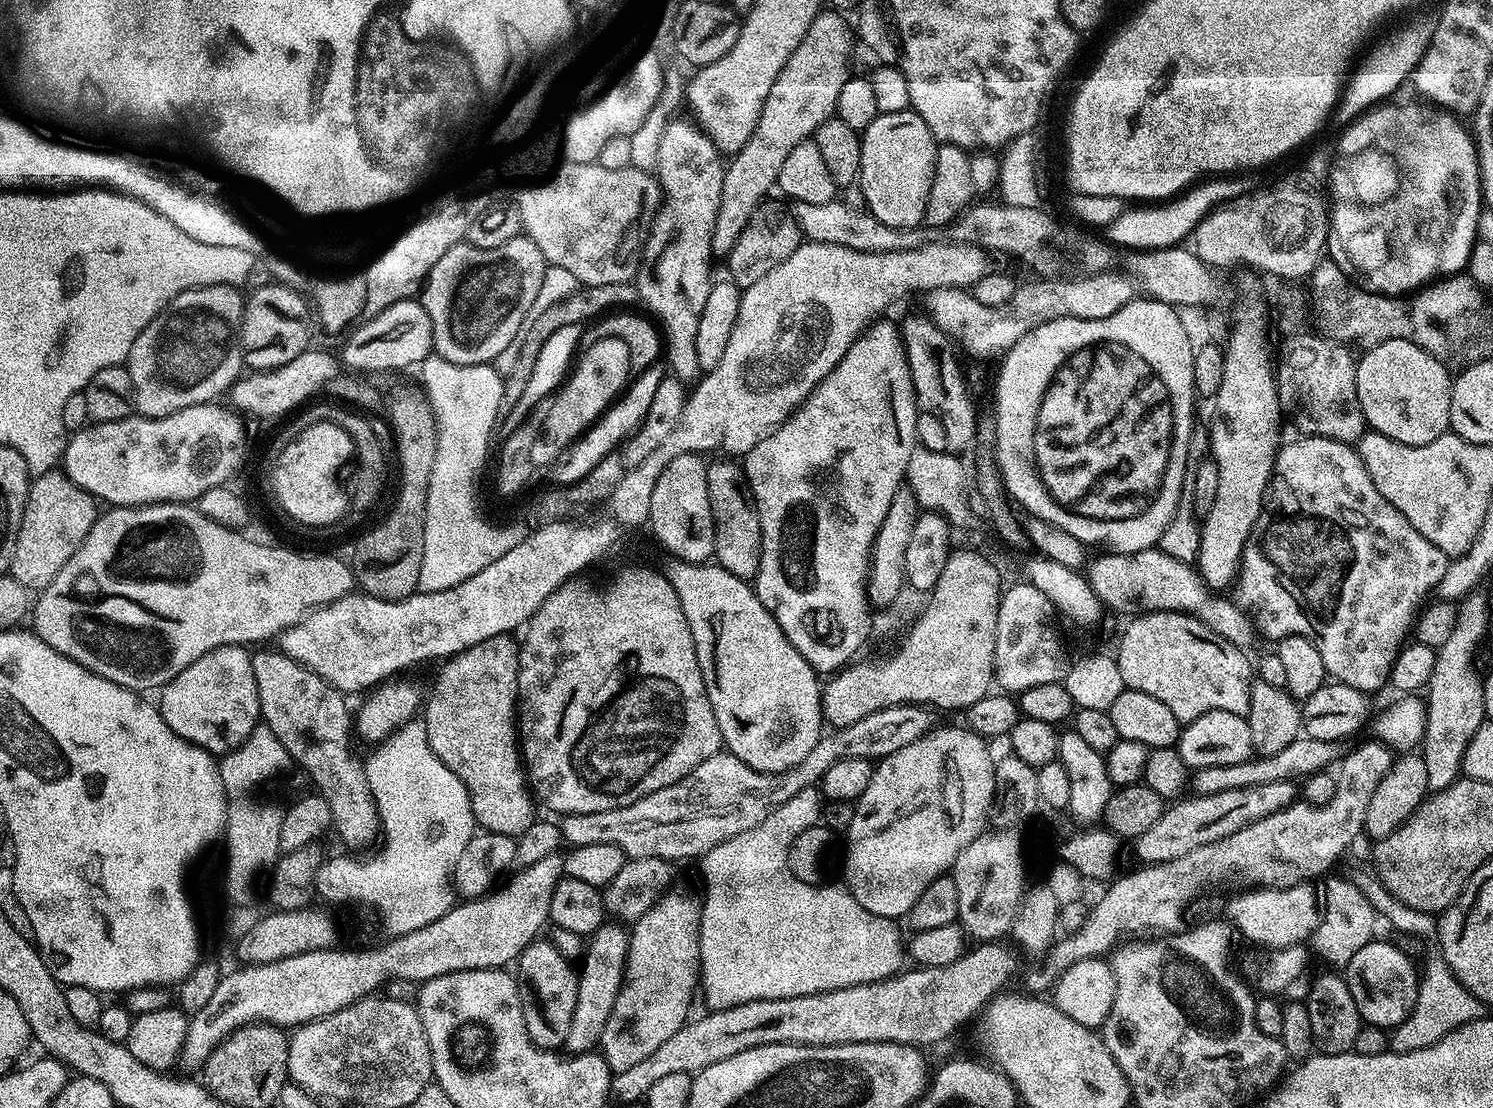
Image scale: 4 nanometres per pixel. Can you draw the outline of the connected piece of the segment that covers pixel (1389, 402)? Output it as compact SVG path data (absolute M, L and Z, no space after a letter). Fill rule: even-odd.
M1409 340L1382 342L1367 349L1363 355L1364 357L1356 360L1356 385L1358 402L1362 406L1367 427L1371 431L1386 434L1386 438L1394 438L1394 442L1402 442L1406 446L1426 446L1434 442L1434 438L1449 431L1453 377L1442 362L1426 354L1426 350L1414 346L1414 342Z

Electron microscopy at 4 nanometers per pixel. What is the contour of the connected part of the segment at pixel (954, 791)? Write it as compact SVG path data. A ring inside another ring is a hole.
M967 726L935 728L933 727L925 732L922 738L910 742L910 746L906 746L902 750L898 750L893 756L886 756L879 761L875 765L866 790L861 794L860 799L855 801L854 822L850 822L846 833L848 853L844 856L845 881L843 880L843 883L852 896L860 904L866 906L866 910L870 910L870 914L893 918L907 917L909 910L914 906L914 902L918 902L918 894L922 894L922 890L926 890L926 886L930 886L930 882L934 882L951 869L952 863L958 858L958 854L962 854L962 850L966 850L966 846L970 846L970 842L974 842L974 838L978 838L985 832L987 824L984 823L990 820L990 813L993 811L996 798L996 760L994 755L992 756L991 750L988 749L989 741Z

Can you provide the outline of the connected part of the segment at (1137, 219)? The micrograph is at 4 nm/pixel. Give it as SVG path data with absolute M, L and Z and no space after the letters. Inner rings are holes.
M1214 178L1193 185L1184 193L1157 206L1134 206L1123 209L1122 213L1111 221L1105 231L1105 237L1117 247L1135 251L1151 251L1154 248L1168 248L1184 237L1189 237L1201 218L1211 211L1206 206L1208 188L1214 186Z

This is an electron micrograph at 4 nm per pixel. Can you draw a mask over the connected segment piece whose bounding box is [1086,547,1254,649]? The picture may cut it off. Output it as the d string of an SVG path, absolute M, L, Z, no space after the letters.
M1159 547L1141 552L1108 552L1100 554L1086 568L1088 585L1098 594L1105 609L1127 614L1141 612L1185 612L1200 620L1211 632L1226 638L1236 648L1247 649L1254 637L1254 625L1231 599L1223 600L1205 584L1199 571L1189 561L1170 558Z

